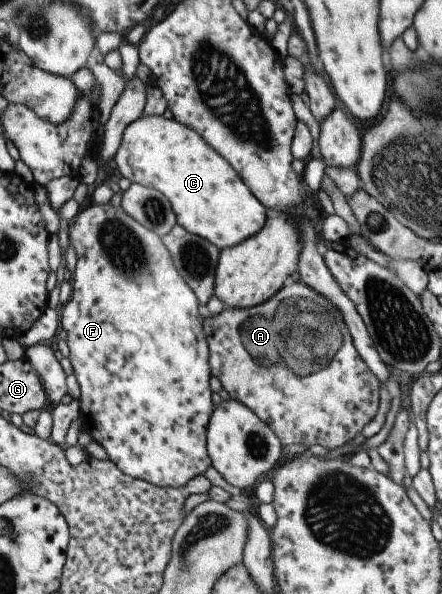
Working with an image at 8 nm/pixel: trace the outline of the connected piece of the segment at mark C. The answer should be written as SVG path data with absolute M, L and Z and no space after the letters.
M140 116L121 135L113 155L121 177L159 191L171 205L176 224L200 235L218 249L229 248L254 235L266 223L266 211L240 181L228 162L193 129L174 118Z

